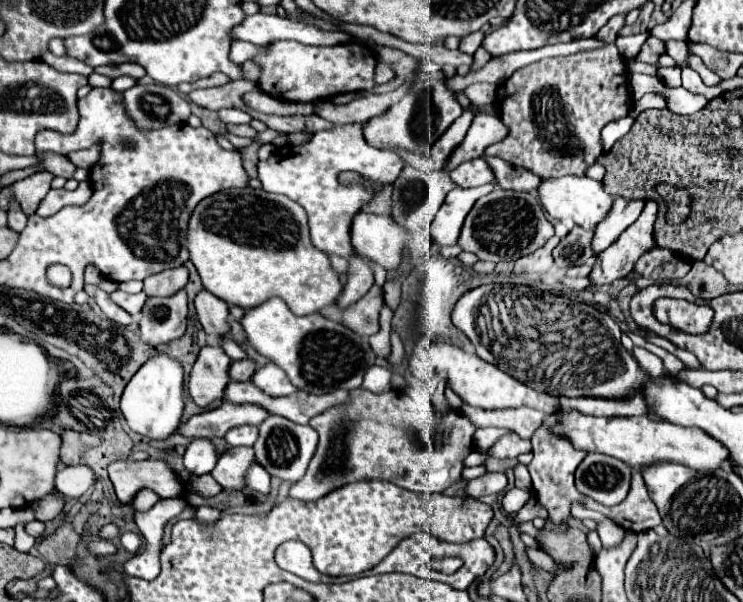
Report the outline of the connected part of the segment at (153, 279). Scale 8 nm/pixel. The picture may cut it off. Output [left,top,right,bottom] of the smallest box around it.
[143,266,189,296]

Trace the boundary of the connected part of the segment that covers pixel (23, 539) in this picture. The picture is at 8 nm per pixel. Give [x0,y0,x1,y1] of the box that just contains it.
[15,524,35,552]

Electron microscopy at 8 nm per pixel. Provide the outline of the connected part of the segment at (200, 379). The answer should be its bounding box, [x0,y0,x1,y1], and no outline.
[189,344,231,408]

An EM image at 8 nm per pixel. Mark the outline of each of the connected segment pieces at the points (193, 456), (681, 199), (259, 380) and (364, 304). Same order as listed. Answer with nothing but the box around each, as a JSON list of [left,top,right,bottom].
[[185,438,217,474],[655,184,689,224],[251,362,297,396],[343,286,383,336]]

